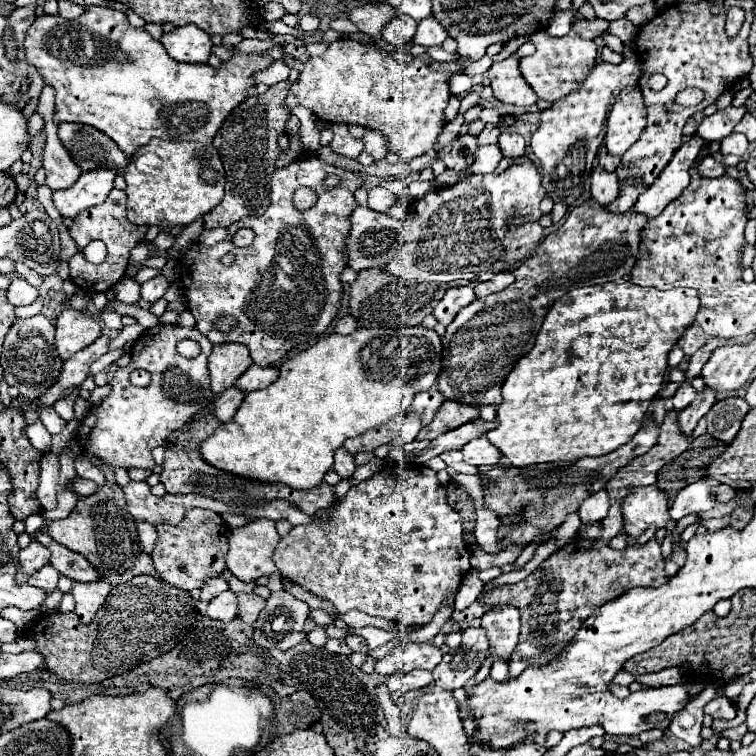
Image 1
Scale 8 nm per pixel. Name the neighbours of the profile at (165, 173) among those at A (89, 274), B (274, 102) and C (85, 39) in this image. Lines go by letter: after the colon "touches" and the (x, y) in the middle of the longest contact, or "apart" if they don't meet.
A: touches (126, 215)
B: touches (224, 178)
C: touches (169, 140)

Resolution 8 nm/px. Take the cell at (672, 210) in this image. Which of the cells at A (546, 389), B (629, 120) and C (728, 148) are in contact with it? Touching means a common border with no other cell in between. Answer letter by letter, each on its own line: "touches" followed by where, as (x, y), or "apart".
A: touches (661, 288)
B: apart
C: apart

